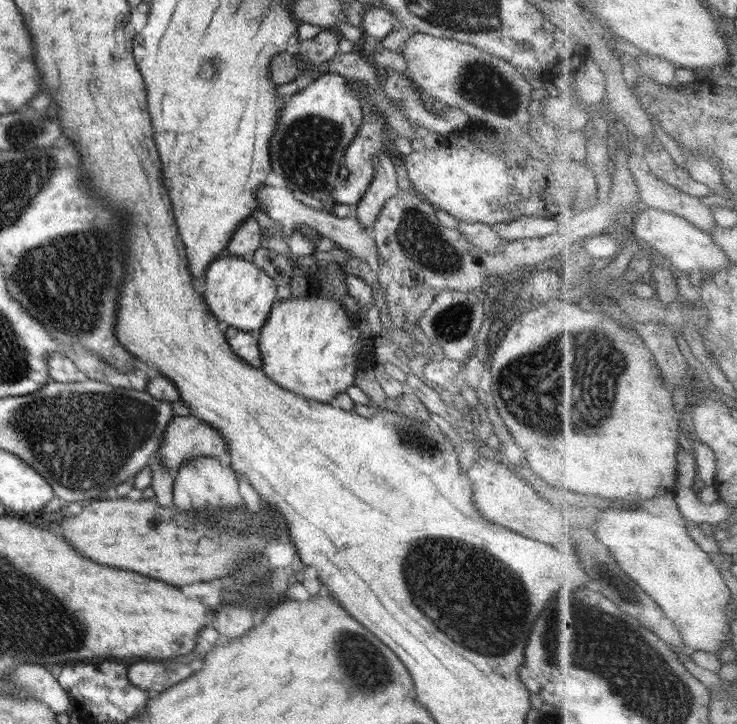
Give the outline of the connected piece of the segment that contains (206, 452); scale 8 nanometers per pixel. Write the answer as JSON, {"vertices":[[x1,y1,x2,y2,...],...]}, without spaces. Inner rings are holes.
{"vertices":[[174,416,162,432,158,461,175,472,194,457,218,457,226,454,226,439,218,429,192,416]]}

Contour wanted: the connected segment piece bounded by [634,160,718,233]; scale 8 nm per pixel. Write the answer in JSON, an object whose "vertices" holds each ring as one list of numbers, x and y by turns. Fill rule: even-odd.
{"vertices":[[646,160,646,166,642,166,640,172,634,172,634,175,640,183,643,201,648,208,674,212,682,218,688,218,690,222,709,233,718,226,718,219,716,220,712,207,704,204,698,196,682,192,672,184,658,178,652,172,648,160]]}

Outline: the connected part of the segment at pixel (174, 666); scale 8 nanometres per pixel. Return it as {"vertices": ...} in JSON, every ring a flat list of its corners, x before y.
{"vertices":[[166,660,166,662,138,662,128,668,130,683,154,695,186,680,190,674,194,674,190,664,170,662,170,660]]}

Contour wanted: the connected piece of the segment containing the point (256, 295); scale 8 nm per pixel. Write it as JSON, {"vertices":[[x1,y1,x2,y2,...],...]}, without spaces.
{"vertices":[[229,255,210,262,204,272,206,290,203,299,210,312,224,327,258,333,268,319,276,300,276,282,260,269,251,258]]}

